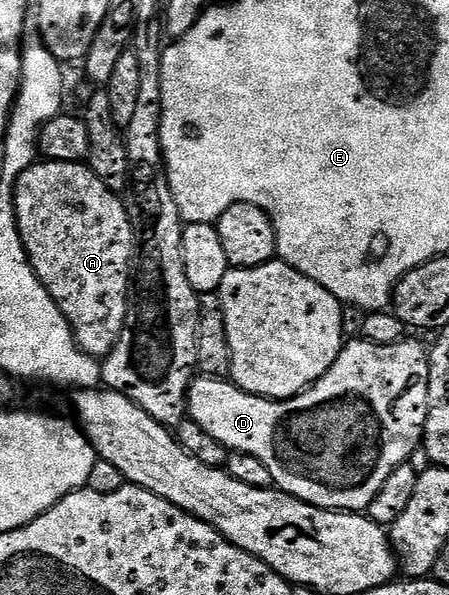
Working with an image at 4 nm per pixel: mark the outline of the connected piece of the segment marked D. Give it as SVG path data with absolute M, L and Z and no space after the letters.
M402 339L390 345L378 340L346 340L345 344L341 346L339 359L335 359L335 363L329 368L327 375L320 377L311 388L305 389L290 401L273 401L270 397L256 397L250 393L244 393L238 385L233 384L232 380L229 379L198 376L189 387L188 420L199 423L199 427L203 427L203 431L207 431L207 435L211 435L211 439L218 441L226 449L234 453L246 453L259 459L259 463L263 463L263 467L267 467L267 471L271 471L273 485L282 493L290 493L300 501L305 501L308 505L314 505L320 509L368 510L371 499L375 499L375 495L379 495L379 487L383 487L383 483L387 483L387 475L391 475L391 471L395 471L400 465L408 462L412 452L422 444L425 435L425 420L429 410L429 354L426 346L423 347L419 342L409 340Z

